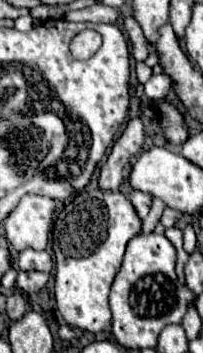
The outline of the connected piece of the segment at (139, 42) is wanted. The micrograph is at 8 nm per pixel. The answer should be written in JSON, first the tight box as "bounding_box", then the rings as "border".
{"bounding_box":[124,17,150,61],"border":[[[134,17],[124,19],[124,33],[126,33],[128,41],[130,41],[132,57],[136,61],[144,61],[148,57],[148,53],[150,53],[148,51],[148,41],[146,41],[146,37],[144,37],[144,33],[142,33],[142,29],[140,29],[140,25],[138,25],[138,21]]]}

